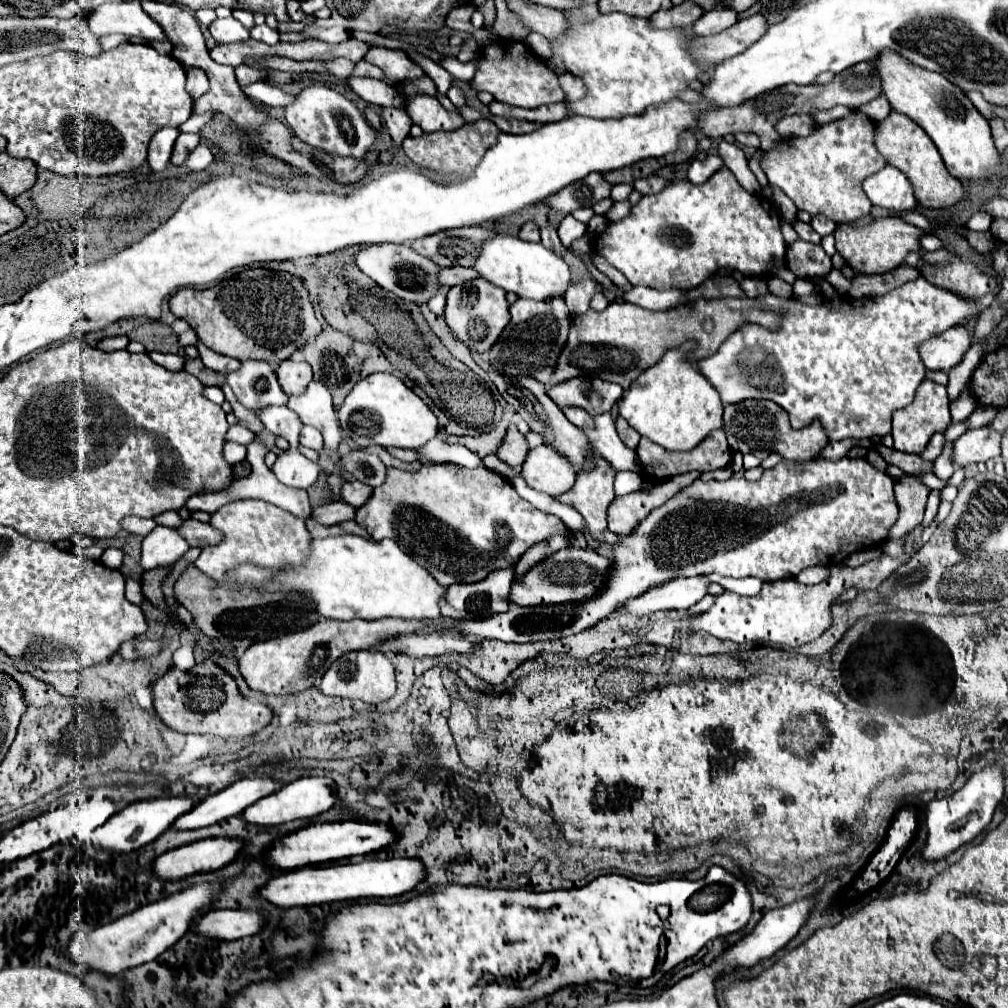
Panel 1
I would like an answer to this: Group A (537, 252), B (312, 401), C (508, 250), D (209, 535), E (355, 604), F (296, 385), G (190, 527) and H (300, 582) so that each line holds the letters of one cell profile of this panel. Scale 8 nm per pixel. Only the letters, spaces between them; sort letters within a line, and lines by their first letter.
A C
B
D G
E H
F

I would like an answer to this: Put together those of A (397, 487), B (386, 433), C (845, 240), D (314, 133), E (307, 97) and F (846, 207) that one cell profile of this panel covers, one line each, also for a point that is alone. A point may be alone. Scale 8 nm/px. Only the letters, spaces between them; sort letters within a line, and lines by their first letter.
A
B
C
D E
F

